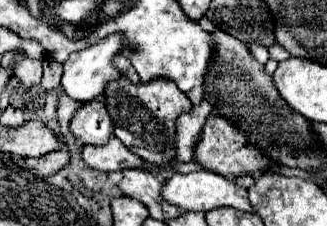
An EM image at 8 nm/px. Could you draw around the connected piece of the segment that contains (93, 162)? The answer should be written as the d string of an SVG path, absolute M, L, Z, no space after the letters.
M110 137L106 145L84 145L82 149L82 161L88 169L110 173L118 169L128 169L128 167L140 167L146 169L146 161L128 151L120 139Z

